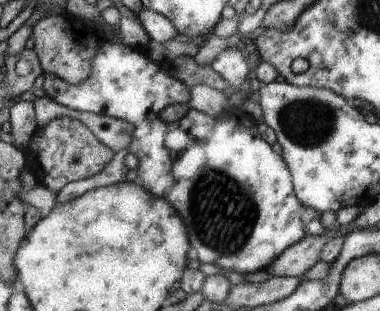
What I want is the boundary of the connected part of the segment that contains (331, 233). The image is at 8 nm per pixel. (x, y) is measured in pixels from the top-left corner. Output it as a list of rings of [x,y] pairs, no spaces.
[[[328,229],[322,235],[310,235],[288,247],[274,263],[268,265],[269,270],[276,277],[298,277],[302,279],[305,272],[319,261],[320,251],[328,239],[334,238],[338,229]]]

